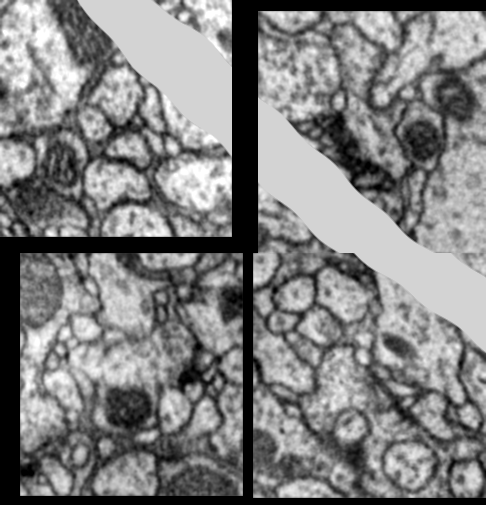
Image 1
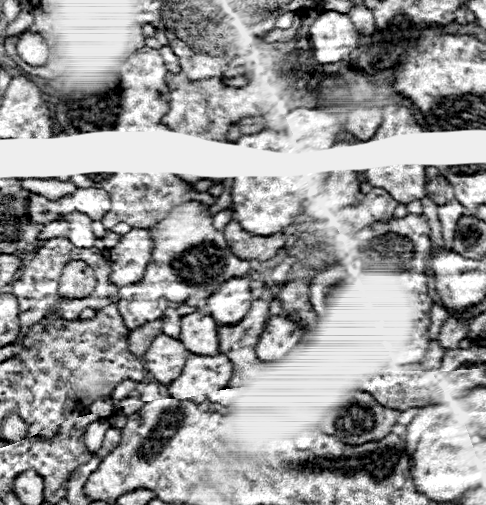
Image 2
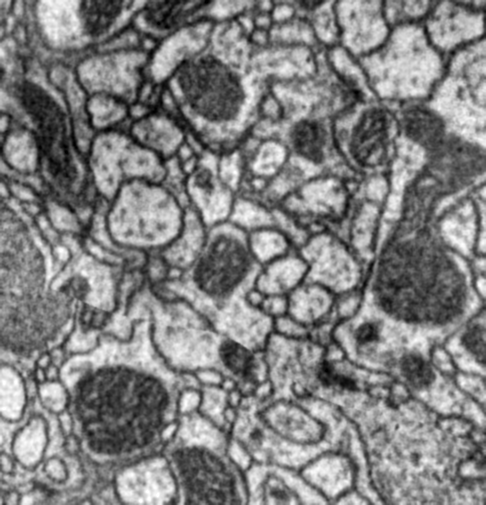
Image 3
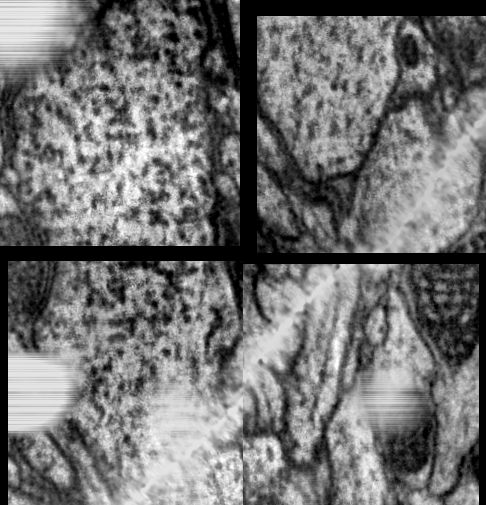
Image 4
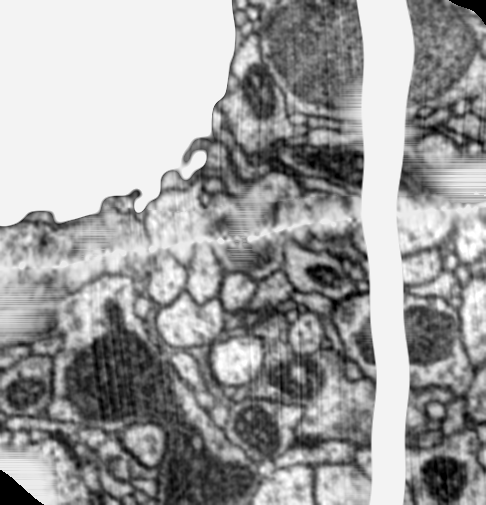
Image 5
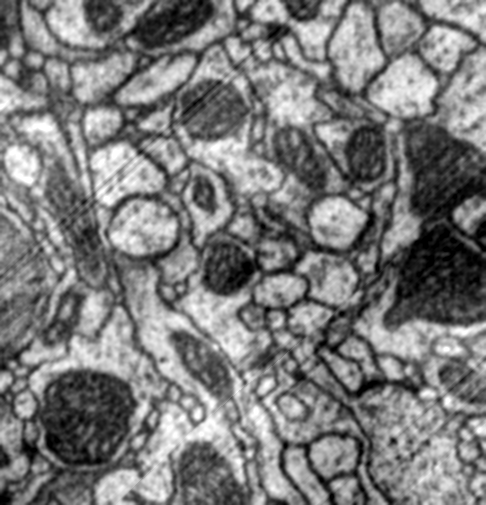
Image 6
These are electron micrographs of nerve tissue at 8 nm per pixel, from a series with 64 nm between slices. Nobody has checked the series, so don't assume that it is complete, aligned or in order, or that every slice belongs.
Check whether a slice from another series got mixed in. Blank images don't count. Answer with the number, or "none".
4

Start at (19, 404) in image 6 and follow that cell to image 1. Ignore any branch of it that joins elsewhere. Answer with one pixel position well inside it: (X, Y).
(60, 383)

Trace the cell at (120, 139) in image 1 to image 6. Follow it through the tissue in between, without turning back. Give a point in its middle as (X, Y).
(166, 152)

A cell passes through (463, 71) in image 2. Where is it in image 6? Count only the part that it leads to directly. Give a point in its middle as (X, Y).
(85, 15)

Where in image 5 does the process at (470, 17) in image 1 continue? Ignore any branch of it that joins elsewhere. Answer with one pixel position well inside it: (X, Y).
(284, 501)

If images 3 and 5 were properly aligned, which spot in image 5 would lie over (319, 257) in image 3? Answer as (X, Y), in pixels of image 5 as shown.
(198, 318)

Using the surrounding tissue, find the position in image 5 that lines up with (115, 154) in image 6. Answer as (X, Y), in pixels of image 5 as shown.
(440, 227)

